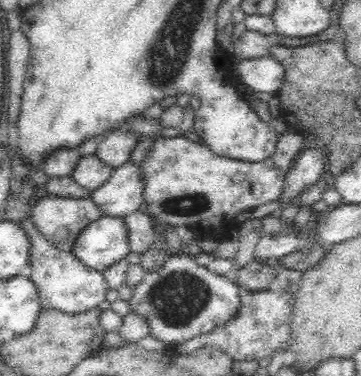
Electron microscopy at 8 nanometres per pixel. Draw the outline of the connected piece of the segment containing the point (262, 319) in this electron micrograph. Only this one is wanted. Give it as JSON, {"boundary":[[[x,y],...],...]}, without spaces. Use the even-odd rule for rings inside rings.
{"boundary":[[[282,289],[273,291],[241,291],[241,309],[235,319],[229,321],[224,327],[207,333],[201,337],[181,342],[172,347],[180,354],[197,349],[199,346],[217,344],[223,352],[227,352],[234,360],[261,360],[265,357],[273,357],[277,349],[285,349],[290,336],[290,315],[292,313],[293,295],[288,295]]]}

